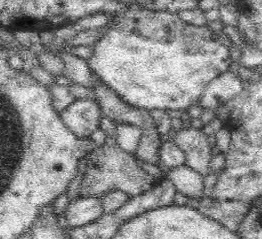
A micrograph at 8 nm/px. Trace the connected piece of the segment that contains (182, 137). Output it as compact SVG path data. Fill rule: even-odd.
M190 127L180 129L173 139L185 155L185 165L201 176L212 174L211 157L214 150L207 143L207 135L202 129Z

